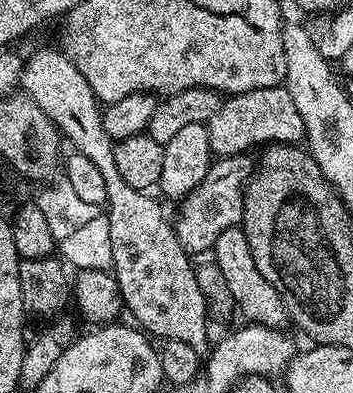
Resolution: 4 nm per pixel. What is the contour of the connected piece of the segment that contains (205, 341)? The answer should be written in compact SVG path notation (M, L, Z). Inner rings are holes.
M61 48L38 49L30 58L25 58L20 89L48 115L59 134L74 144L73 152L92 159L93 166L104 175L104 216L112 239L112 272L120 287L125 312L134 316L133 324L151 338L180 339L180 343L188 343L199 355L209 354L212 340L206 330L208 298L200 287L195 266L190 266L191 254L174 233L171 218L166 218L165 211L158 206L159 198L128 187L120 171L116 171L115 142L104 131L103 106L92 87L88 87L88 79L80 75L76 63L72 63Z

